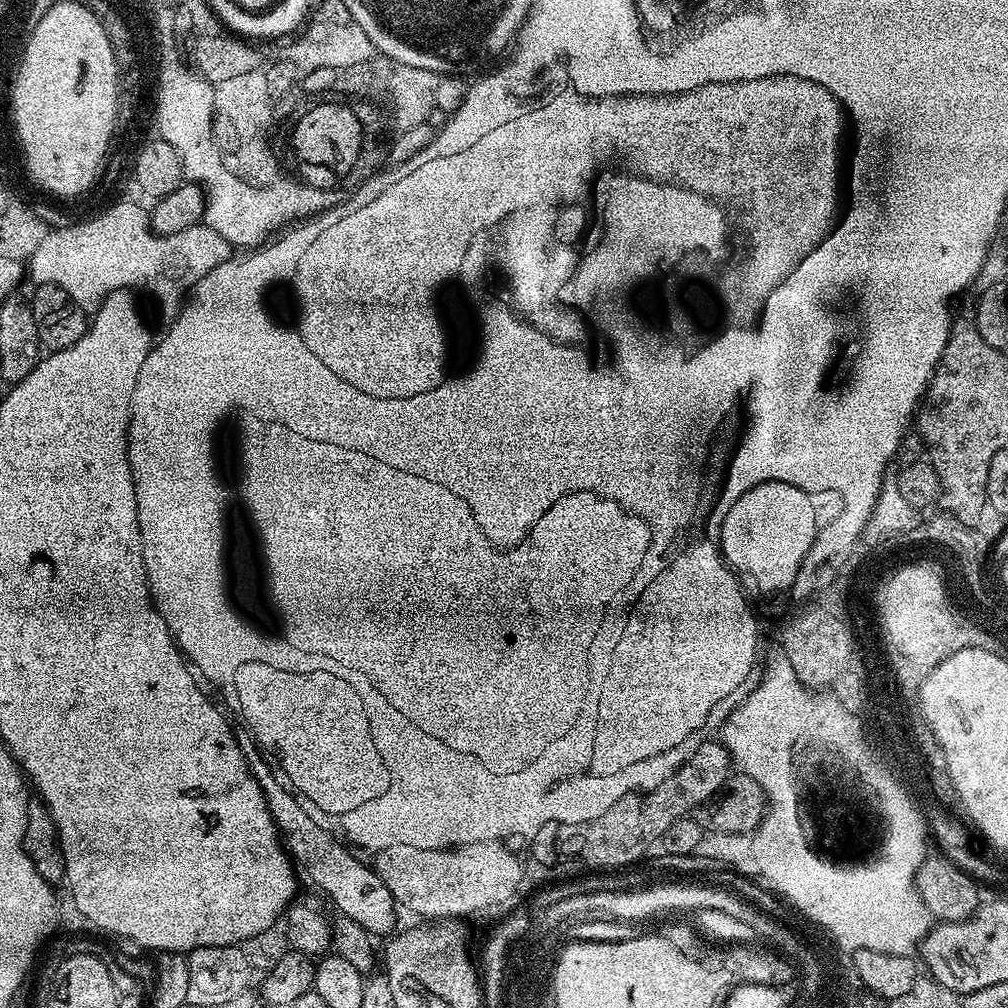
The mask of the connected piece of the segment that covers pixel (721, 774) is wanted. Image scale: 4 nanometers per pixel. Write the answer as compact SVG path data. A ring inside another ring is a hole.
M702 743L700 756L696 756L696 760L688 764L688 768L676 772L676 776L672 776L668 784L660 784L652 792L646 793L648 800L644 797L638 799L638 810L650 810L650 820L640 822L644 830L650 828L650 832L644 832L644 834L650 834L656 841L659 841L660 837L666 834L666 830L674 826L674 822L678 822L683 816L695 813L701 806L707 805L727 785L734 765L723 743L715 743Z

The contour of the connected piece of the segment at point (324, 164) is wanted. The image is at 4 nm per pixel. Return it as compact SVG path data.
M343 102L318 104L306 118L296 122L292 130L292 148L296 151L299 175L304 183L319 188L336 188L354 166L362 144L362 126L349 105Z

